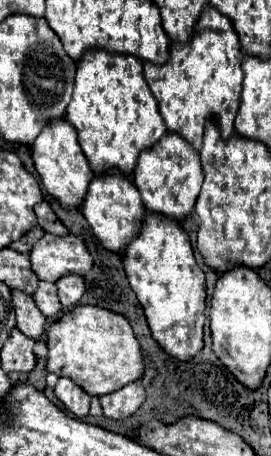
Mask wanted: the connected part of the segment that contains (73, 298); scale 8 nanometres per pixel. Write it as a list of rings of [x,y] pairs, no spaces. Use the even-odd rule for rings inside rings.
[[[76,274],[60,278],[60,280],[56,282],[56,286],[58,286],[60,300],[62,300],[62,304],[64,304],[66,310],[72,310],[72,308],[78,304],[78,300],[82,298],[82,294],[86,292],[84,278],[82,278],[82,276],[76,276]]]

